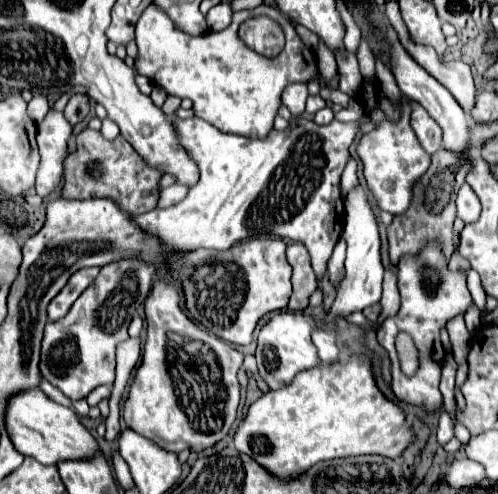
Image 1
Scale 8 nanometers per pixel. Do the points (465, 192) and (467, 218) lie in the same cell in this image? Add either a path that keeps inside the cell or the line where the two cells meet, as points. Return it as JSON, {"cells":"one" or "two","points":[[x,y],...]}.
{"cells":"one","points":[[461,207]]}

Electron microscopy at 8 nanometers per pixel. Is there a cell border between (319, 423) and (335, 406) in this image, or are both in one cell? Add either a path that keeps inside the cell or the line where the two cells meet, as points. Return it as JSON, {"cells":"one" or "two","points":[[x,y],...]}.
{"cells":"one","points":[[325,413]]}

